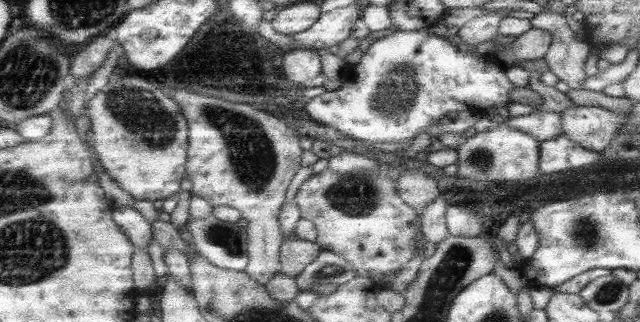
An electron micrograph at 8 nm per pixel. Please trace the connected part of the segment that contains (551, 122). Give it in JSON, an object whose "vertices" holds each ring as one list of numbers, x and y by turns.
{"vertices":[[532,112,515,116,504,121,511,129,531,135,537,141,547,141,549,136,561,133,562,123,559,112]]}

